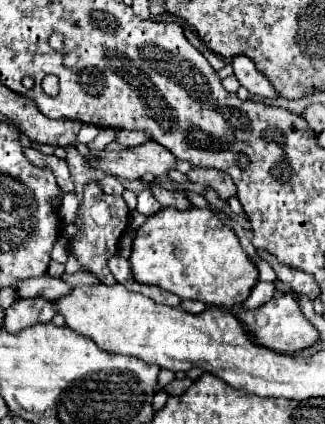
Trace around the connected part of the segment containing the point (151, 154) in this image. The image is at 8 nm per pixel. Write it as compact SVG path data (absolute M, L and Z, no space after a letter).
M150 141L142 147L128 147L120 151L88 151L82 155L90 169L98 169L104 173L112 173L116 177L126 179L140 179L146 173L152 173L154 177L166 175L170 169L176 167L174 155L166 151L166 147Z

